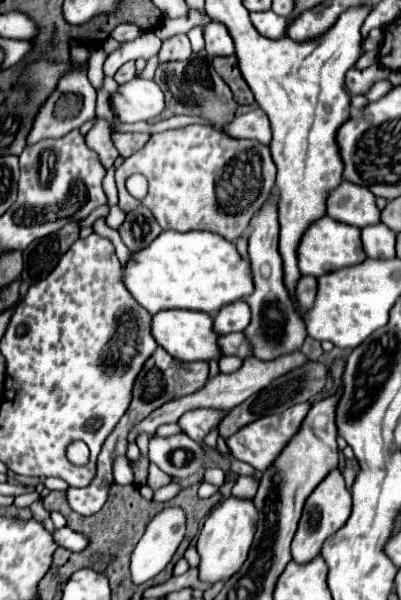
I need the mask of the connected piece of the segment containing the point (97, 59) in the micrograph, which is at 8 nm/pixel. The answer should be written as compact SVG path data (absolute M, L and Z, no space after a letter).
M102 47L92 49L92 55L88 59L88 81L94 85L96 91L102 89L102 81L104 81L104 73L102 73L102 63L106 59L106 53Z

